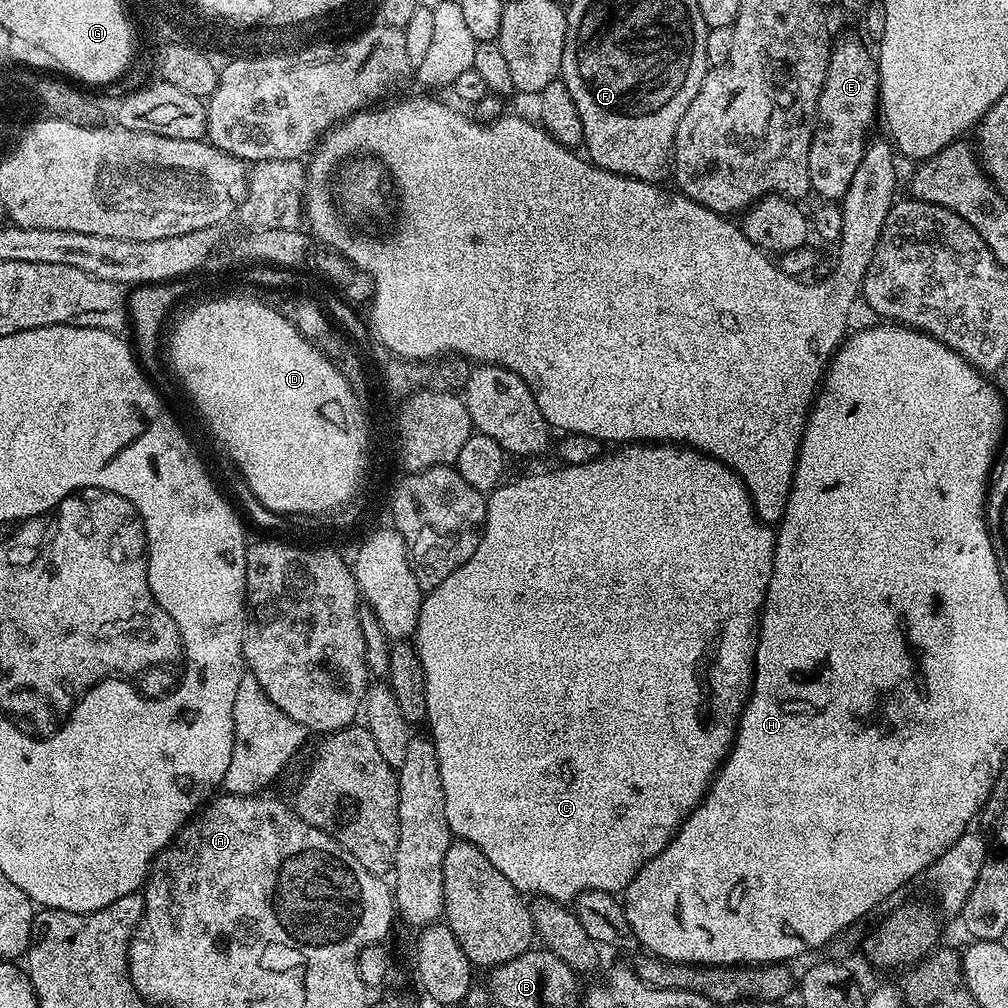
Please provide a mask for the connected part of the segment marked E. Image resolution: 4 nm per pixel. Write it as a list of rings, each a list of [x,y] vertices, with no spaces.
[[[844,40],[833,47],[826,82],[816,107],[816,129],[810,142],[808,173],[811,191],[817,192],[824,202],[843,201],[846,190],[862,154],[867,150],[873,135],[872,123],[878,120],[880,107],[880,70],[875,55],[868,53],[869,45],[856,40]]]

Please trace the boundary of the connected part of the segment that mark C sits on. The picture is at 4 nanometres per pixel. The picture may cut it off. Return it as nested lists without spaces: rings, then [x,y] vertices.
[[[633,442],[617,447],[612,453],[600,455],[596,460],[588,461],[584,465],[564,464],[557,467],[553,472],[536,472],[533,476],[524,476],[513,484],[501,483],[500,487],[487,497],[488,509],[483,530],[486,534],[486,546],[478,553],[478,558],[470,562],[470,566],[466,566],[458,578],[454,578],[450,586],[433,588],[421,599],[414,647],[426,678],[426,728],[429,728],[427,731],[430,733],[432,745],[436,747],[438,770],[442,774],[442,790],[446,794],[446,822],[450,822],[453,837],[478,846],[478,850],[482,850],[482,854],[490,858],[490,866],[502,873],[509,880],[510,886],[517,888],[521,894],[532,898],[544,897],[559,902],[572,902],[580,893],[590,890],[623,893],[629,882],[638,874],[638,870],[642,870],[642,866],[650,862],[650,858],[654,858],[668,846],[681,822],[700,805],[717,770],[727,760],[728,751],[732,748],[732,739],[736,736],[740,712],[748,699],[748,693],[752,690],[756,641],[760,639],[760,614],[764,607],[764,595],[772,577],[776,533],[756,516],[750,494],[738,478],[738,474],[727,468],[722,461],[705,456],[695,448],[677,446],[671,442]]]

